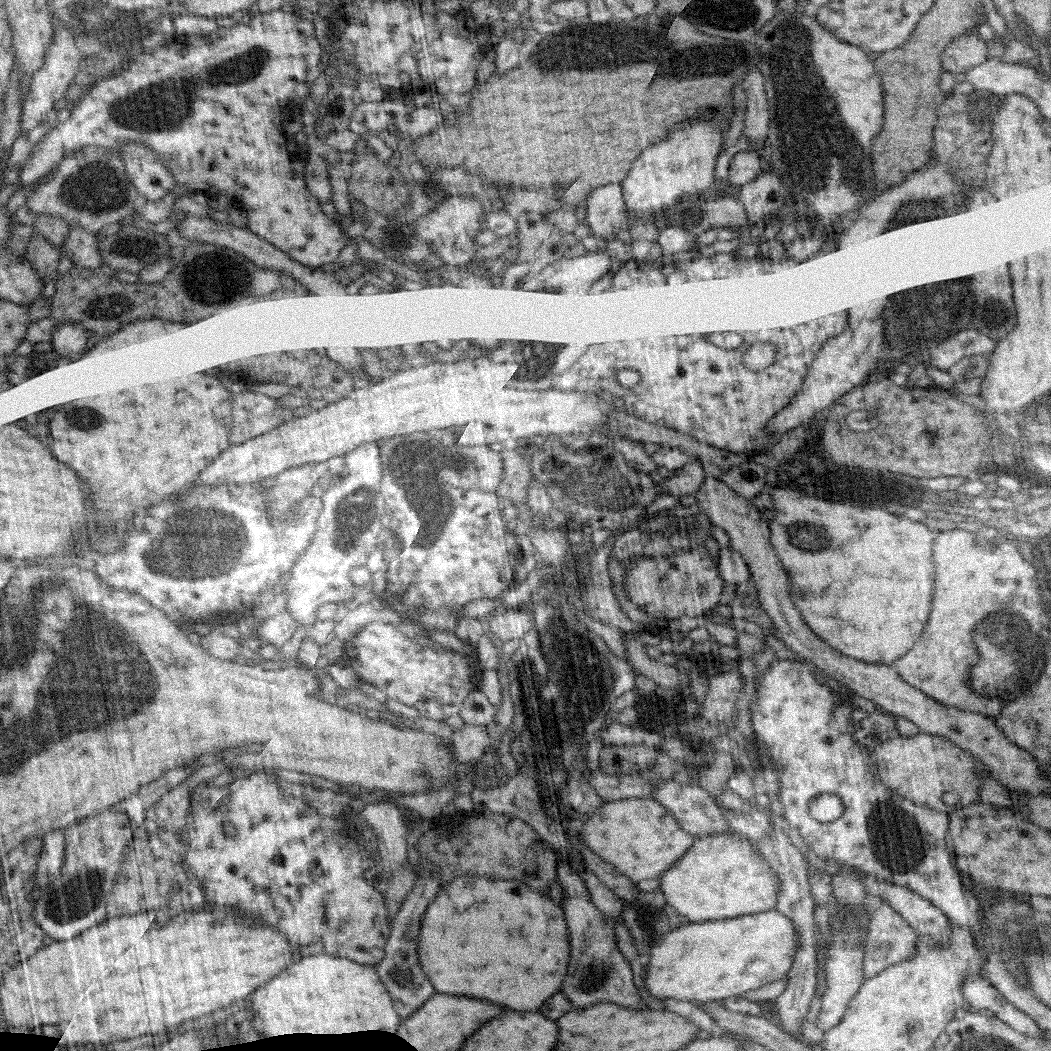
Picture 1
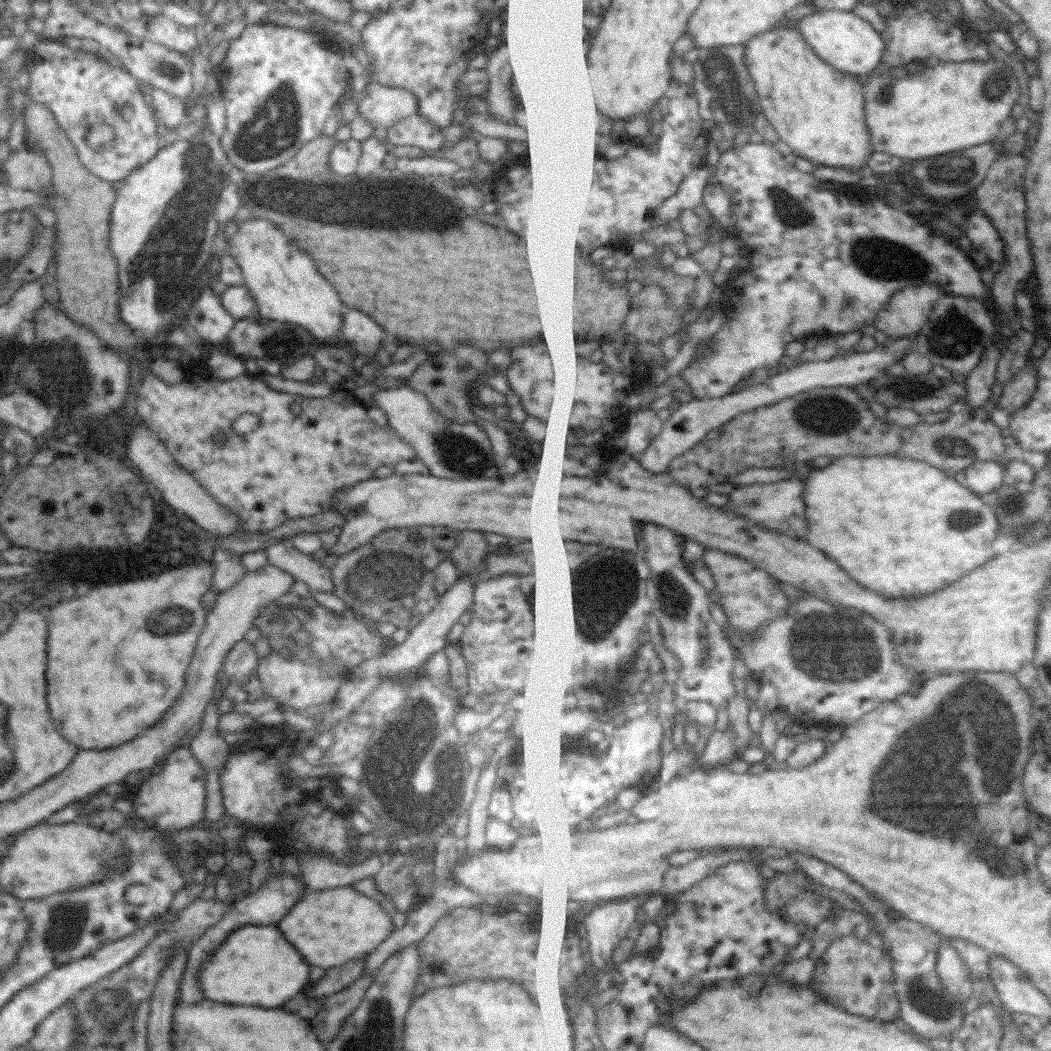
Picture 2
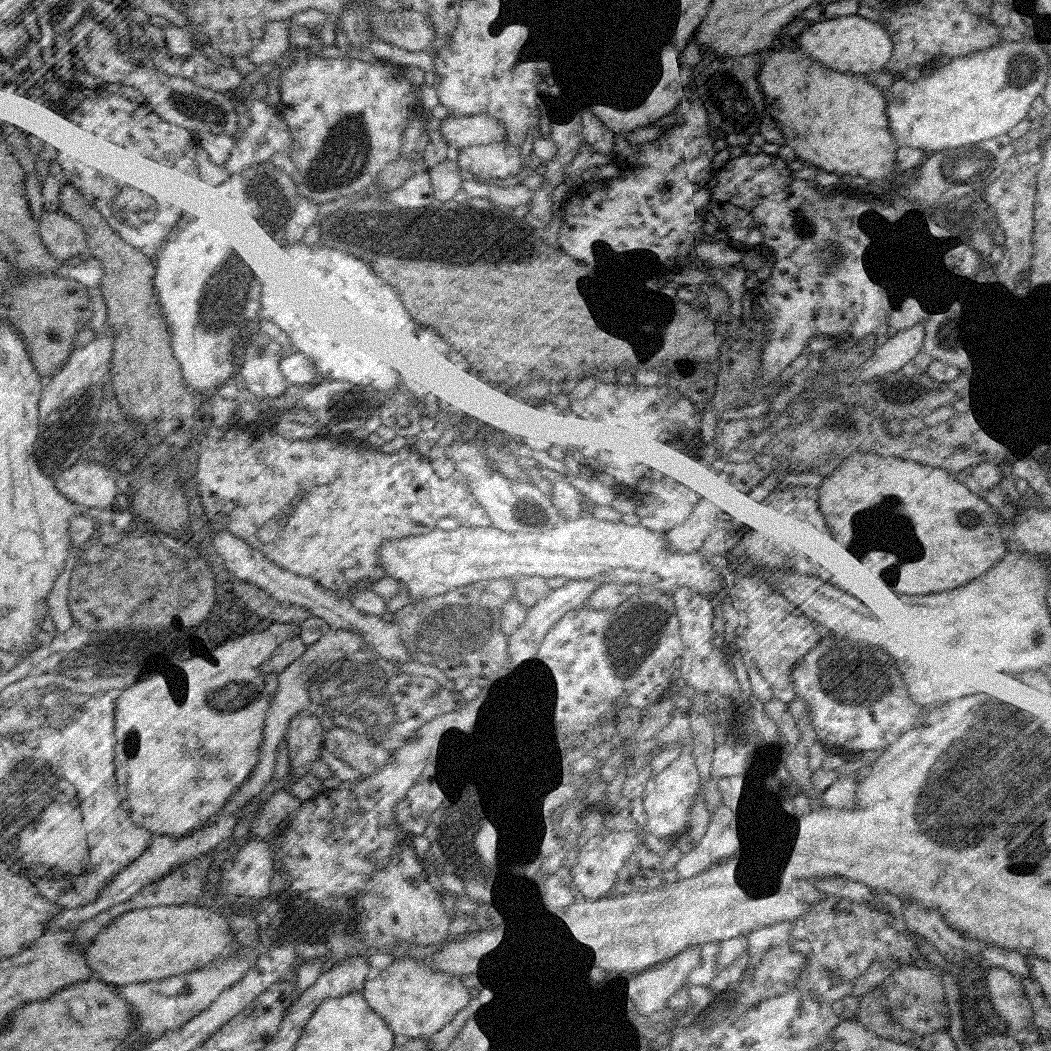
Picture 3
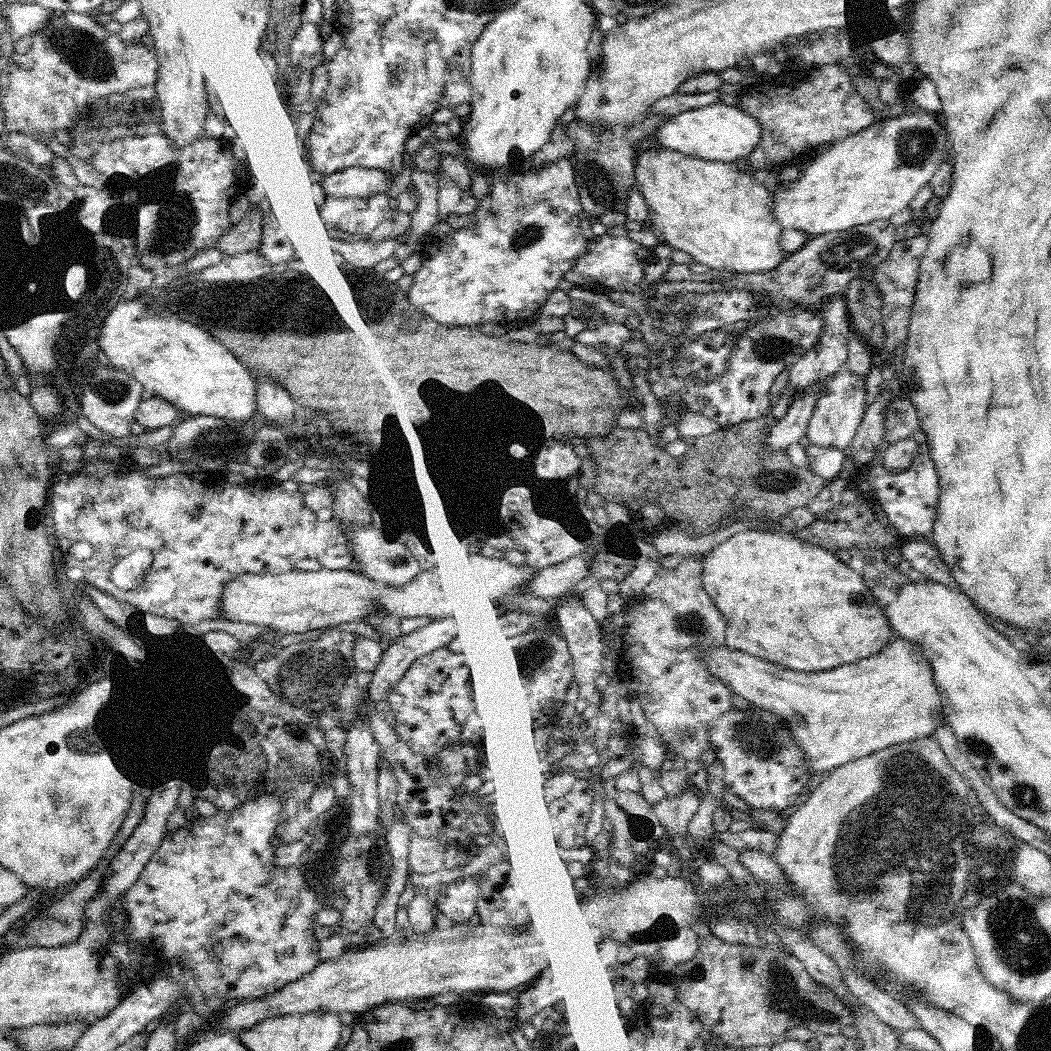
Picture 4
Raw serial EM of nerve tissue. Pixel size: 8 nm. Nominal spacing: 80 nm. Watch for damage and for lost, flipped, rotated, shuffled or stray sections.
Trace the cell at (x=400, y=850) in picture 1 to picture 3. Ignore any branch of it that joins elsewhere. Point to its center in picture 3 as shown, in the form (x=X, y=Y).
(x=650, y=990)

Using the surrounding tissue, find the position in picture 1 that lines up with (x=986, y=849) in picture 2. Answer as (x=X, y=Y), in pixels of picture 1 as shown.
(x=27, y=738)

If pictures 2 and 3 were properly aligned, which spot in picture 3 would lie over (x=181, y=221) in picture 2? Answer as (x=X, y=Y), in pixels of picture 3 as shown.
(x=226, y=290)

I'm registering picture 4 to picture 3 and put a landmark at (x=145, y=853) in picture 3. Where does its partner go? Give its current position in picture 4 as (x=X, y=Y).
(x=11, y=893)

